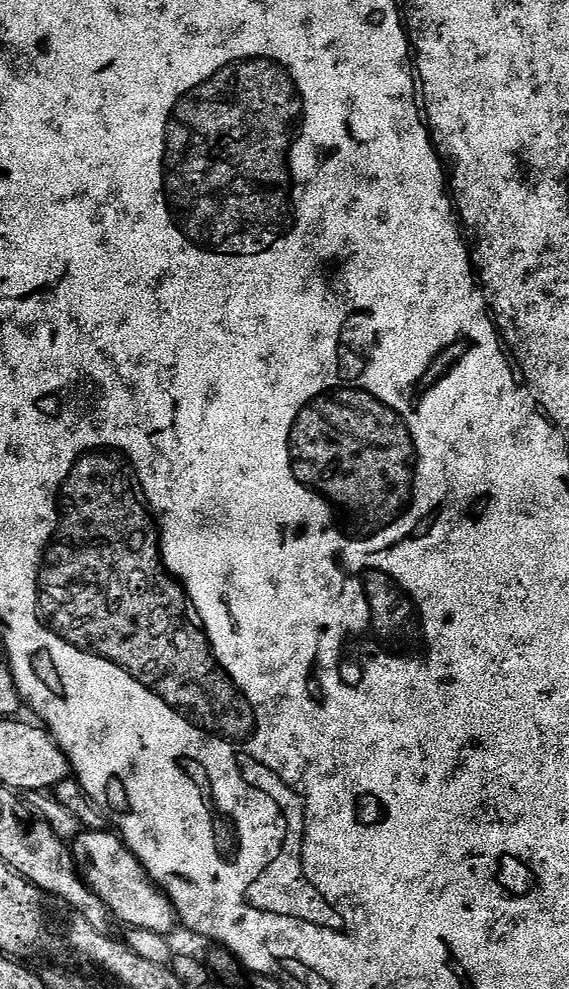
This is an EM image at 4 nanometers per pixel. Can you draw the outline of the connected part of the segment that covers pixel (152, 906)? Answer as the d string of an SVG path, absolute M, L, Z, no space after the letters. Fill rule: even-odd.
M81 831L71 841L70 851L81 880L107 906L109 913L119 923L121 920L128 924L129 929L154 930L154 934L166 937L173 935L172 931L178 928L175 906L168 901L168 895L148 877L142 862L138 862L136 855L126 847L115 831Z

